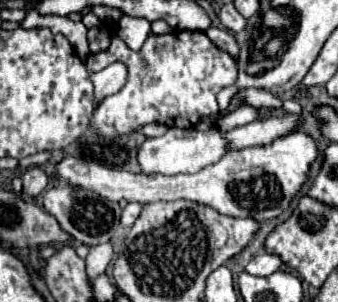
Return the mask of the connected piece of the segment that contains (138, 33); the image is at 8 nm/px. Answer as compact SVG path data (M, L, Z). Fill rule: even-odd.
M124 16L118 22L118 36L132 48L140 50L144 40L150 34L150 22L144 18L134 18L134 16Z

